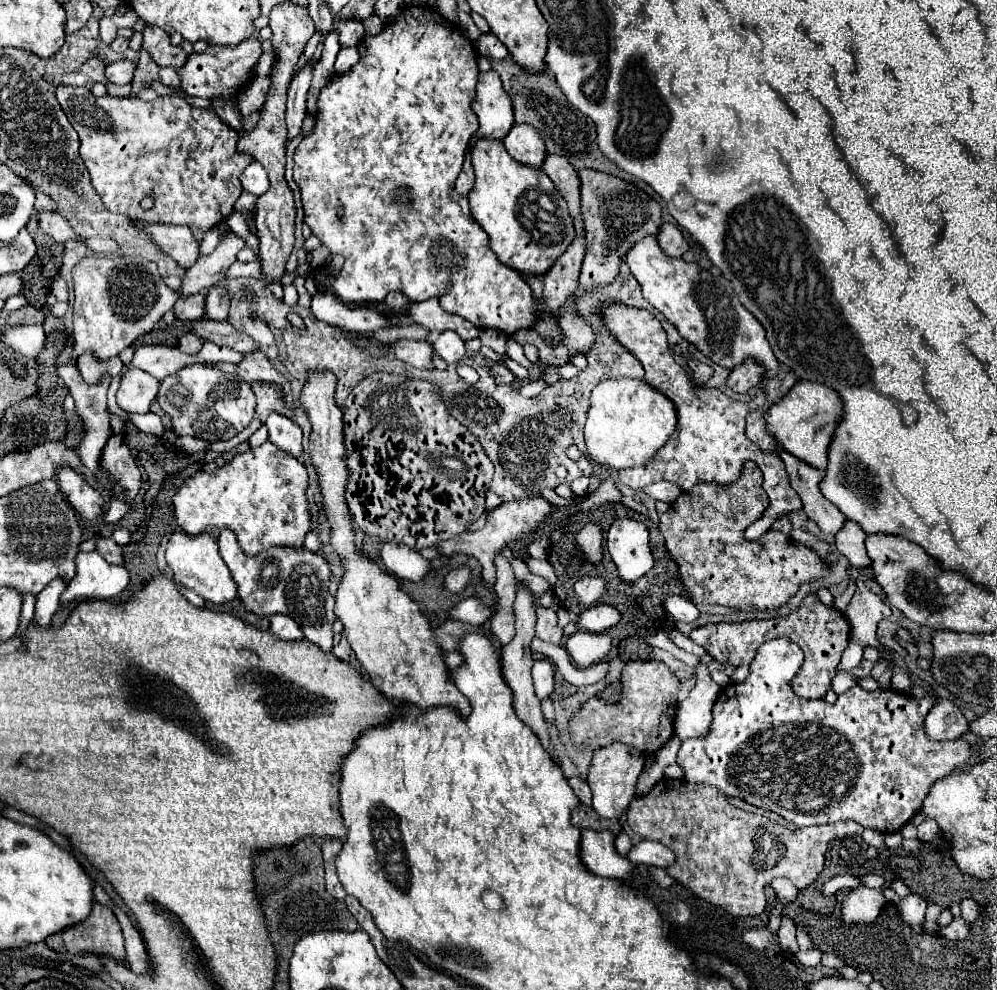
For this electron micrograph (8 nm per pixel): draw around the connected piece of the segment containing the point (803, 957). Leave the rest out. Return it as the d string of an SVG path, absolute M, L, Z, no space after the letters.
M811 949L811 951L799 951L797 955L799 963L805 965L805 967L815 967L821 963L821 953L817 949Z

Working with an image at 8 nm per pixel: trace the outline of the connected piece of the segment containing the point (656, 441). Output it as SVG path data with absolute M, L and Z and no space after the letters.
M609 379L601 381L591 391L591 407L585 423L587 455L609 473L647 465L651 457L667 443L675 431L677 417L673 403L657 389L649 387L641 379Z

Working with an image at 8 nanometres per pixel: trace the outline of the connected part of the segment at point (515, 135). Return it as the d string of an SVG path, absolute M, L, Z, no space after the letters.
M513 125L509 135L503 139L507 153L525 165L541 167L545 159L545 145L539 137L537 129L531 129L531 125Z

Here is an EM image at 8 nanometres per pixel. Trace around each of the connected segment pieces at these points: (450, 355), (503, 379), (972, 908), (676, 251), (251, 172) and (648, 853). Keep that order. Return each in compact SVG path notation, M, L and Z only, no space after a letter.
M443 331L437 335L433 345L447 363L459 363L465 357L465 341L455 331Z
M495 363L491 367L491 375L495 377L495 383L513 383L513 379L515 379L515 375L507 367L503 367L501 363Z
M963 899L961 901L961 915L967 923L973 923L979 917L979 913L981 913L981 907L979 907L977 901L973 901L973 899Z
M673 223L661 225L659 235L657 235L657 241L663 247L665 255L669 255L673 259L679 259L683 253L687 253L691 249L689 237L677 225L673 225Z
M251 161L249 167L245 167L245 171L241 173L241 183L243 183L245 191L249 191L249 193L253 193L257 197L263 195L269 189L267 171L257 161Z
M641 841L641 843L637 843L637 847L633 847L627 853L627 859L633 865L645 863L645 865L655 865L655 867L667 867L667 865L671 865L675 861L675 855L673 855L671 849L667 849L661 843Z

